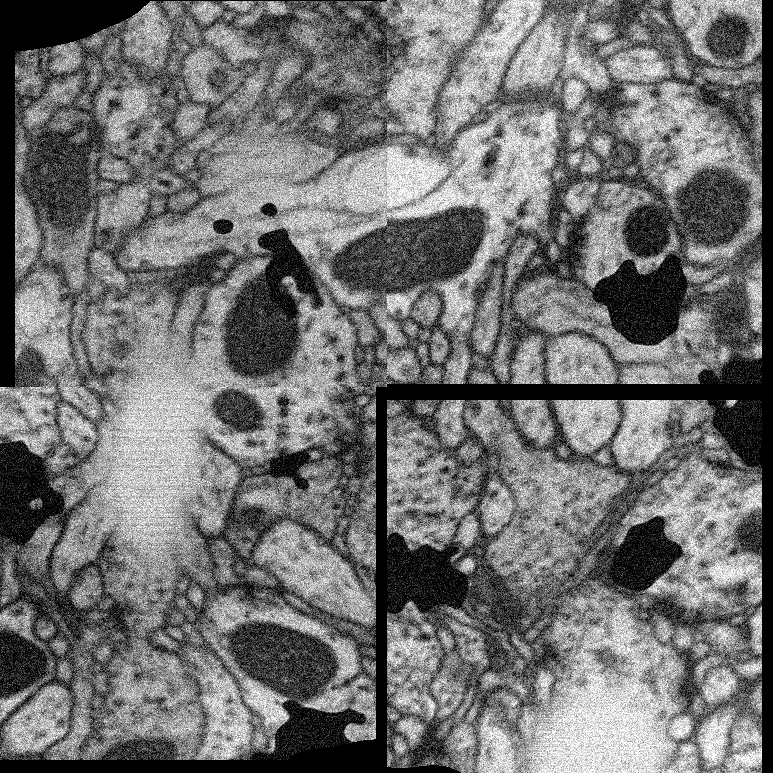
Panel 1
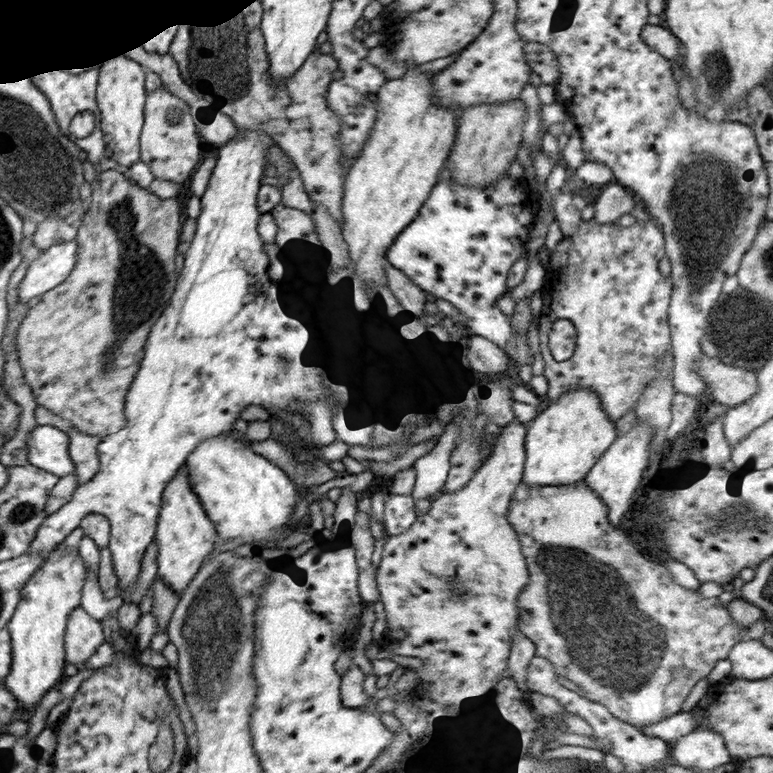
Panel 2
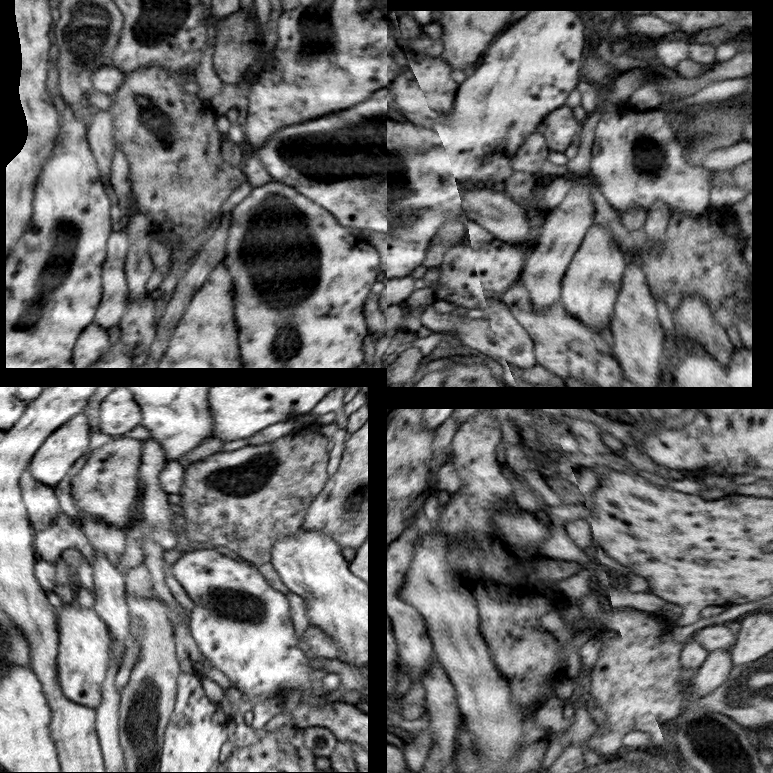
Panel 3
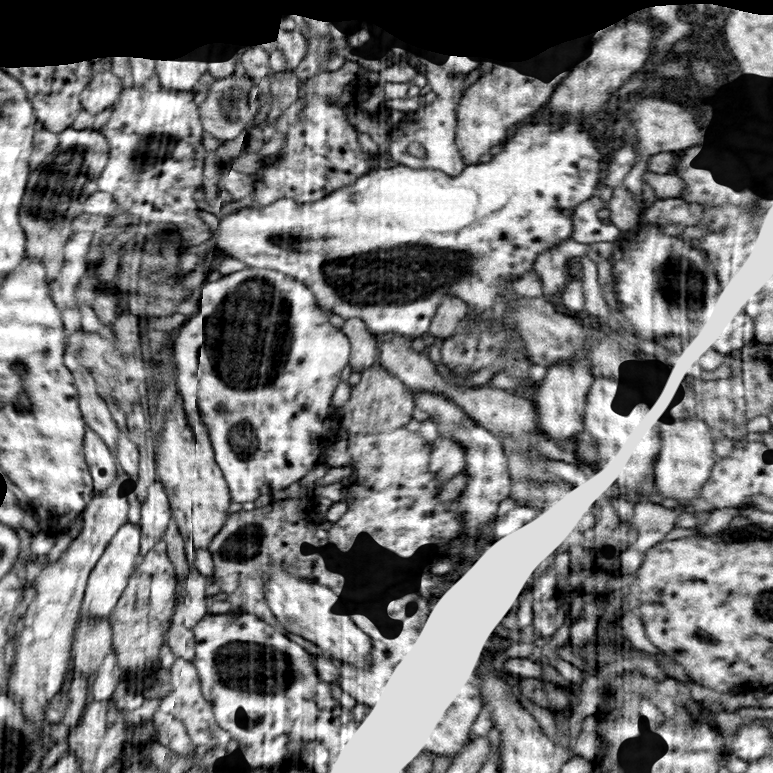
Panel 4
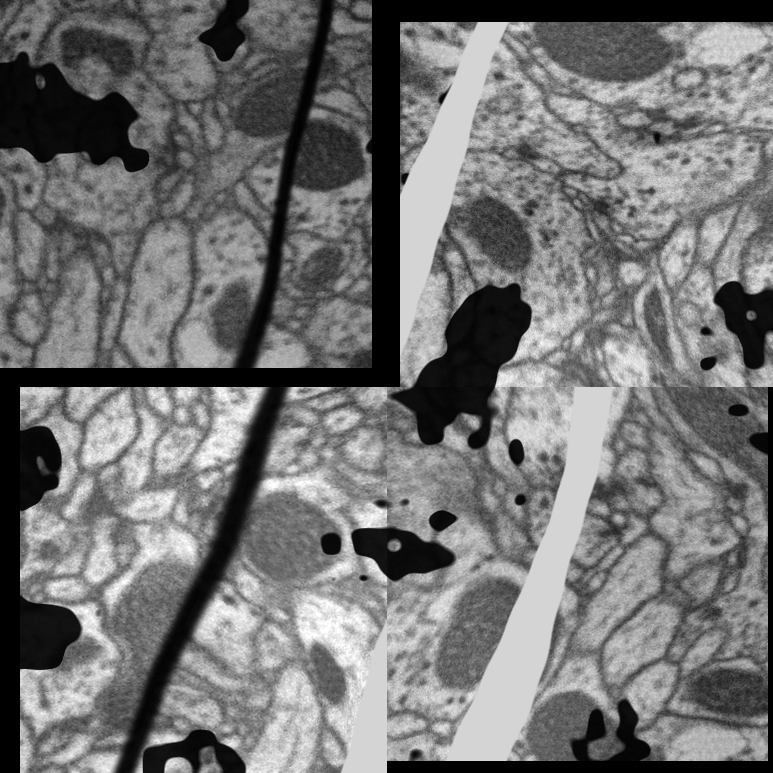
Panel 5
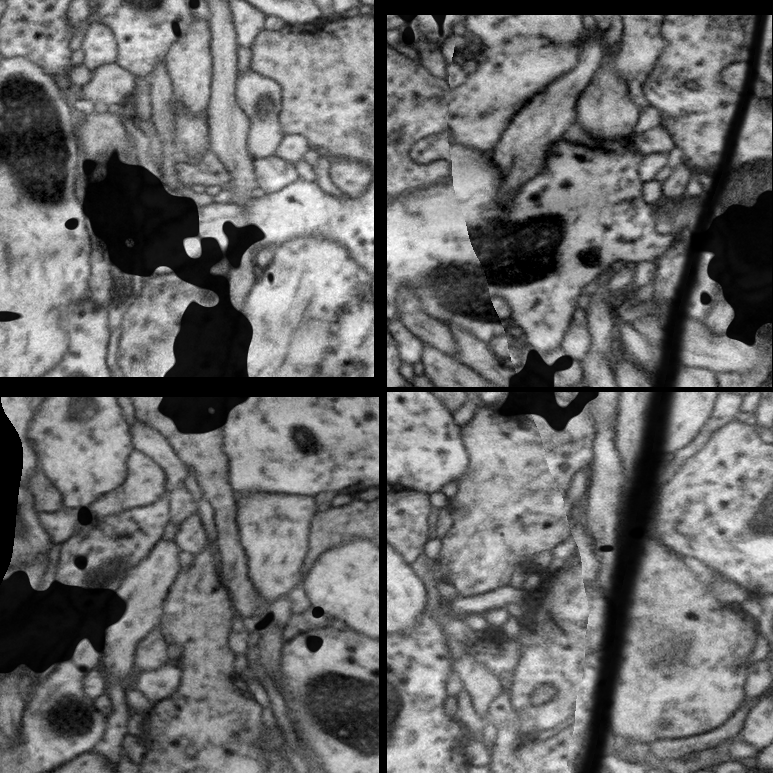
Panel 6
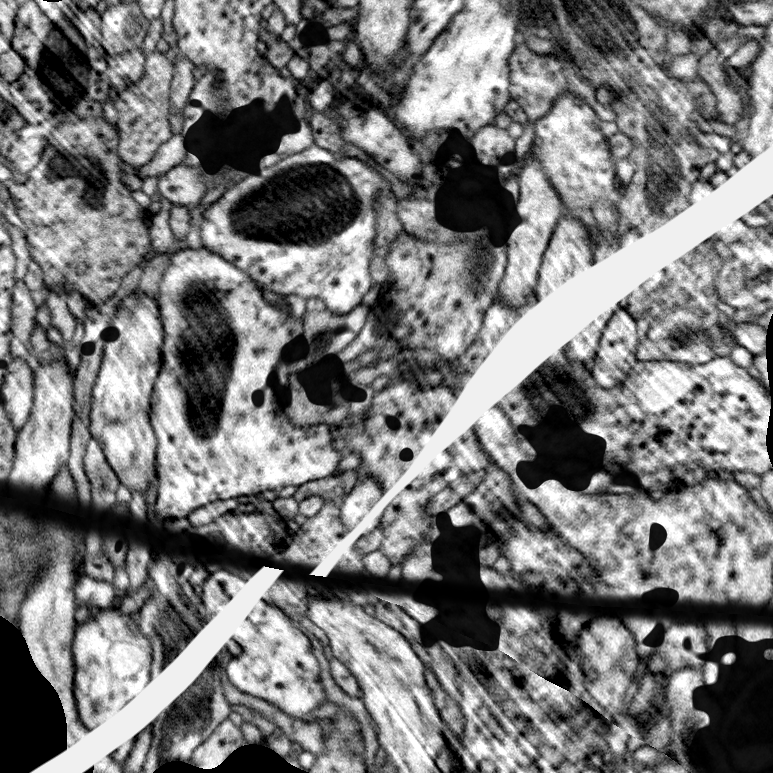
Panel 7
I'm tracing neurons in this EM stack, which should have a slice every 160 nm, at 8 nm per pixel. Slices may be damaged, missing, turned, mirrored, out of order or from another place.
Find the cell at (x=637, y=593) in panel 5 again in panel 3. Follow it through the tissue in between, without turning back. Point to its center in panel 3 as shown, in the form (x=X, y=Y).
(x=564, y=229)

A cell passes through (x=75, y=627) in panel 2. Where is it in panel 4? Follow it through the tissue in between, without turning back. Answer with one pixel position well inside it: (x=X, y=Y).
(x=92, y=644)

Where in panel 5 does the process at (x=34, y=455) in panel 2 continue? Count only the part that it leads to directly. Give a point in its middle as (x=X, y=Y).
(x=29, y=323)

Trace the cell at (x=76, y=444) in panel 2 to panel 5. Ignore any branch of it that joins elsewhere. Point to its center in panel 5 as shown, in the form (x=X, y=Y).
(x=31, y=235)

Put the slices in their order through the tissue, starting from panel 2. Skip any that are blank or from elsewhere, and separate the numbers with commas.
2, 6, 1, 4, 3, 7, 5

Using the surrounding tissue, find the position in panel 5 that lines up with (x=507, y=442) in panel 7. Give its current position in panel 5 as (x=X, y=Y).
(x=547, y=74)

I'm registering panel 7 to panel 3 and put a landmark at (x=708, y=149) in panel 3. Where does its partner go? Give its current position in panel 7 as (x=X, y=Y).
(x=652, y=183)

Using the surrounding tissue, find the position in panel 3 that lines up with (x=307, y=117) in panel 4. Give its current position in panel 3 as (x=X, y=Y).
(x=309, y=24)

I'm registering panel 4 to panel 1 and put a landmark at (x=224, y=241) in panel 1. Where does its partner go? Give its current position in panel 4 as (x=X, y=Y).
(x=230, y=246)

